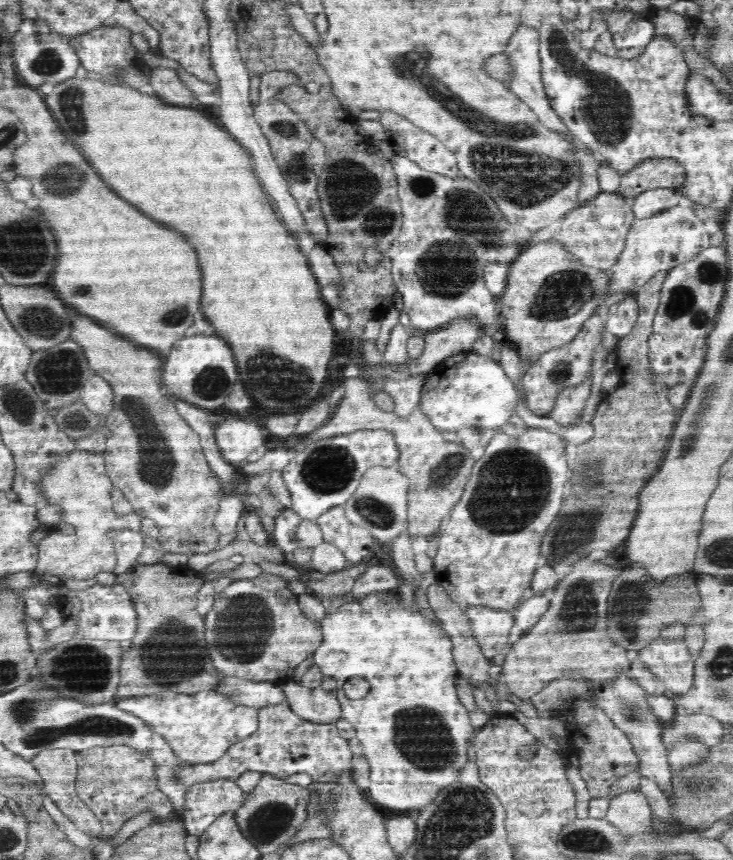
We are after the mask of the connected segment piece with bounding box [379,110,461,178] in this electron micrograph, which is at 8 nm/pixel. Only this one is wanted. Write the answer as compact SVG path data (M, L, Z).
M390 110L380 111L379 122L385 128L386 141L392 147L394 154L408 157L424 170L434 170L435 173L458 178L461 175L458 168L457 152L451 151L444 143L440 142L433 134L418 128L406 117L400 116Z

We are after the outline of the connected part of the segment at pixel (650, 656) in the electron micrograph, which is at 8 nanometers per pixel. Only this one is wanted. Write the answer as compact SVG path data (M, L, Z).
M654 640L638 652L638 660L656 674L674 694L686 694L692 688L694 662L682 640Z

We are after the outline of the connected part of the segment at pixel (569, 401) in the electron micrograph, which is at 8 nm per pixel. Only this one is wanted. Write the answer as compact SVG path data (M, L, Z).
M592 376L586 377L576 386L564 389L556 398L556 406L548 416L552 417L559 425L576 424L582 410L584 410L584 402L590 396L590 385L592 384Z

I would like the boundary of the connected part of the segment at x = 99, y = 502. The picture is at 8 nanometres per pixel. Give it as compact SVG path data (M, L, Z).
M74 450L60 457L60 462L52 466L52 470L39 480L39 490L45 496L44 504L53 504L61 508L62 520L72 526L94 526L100 524L102 531L117 531L128 528L141 530L141 520L137 513L130 512L124 516L114 512L111 490L114 489L107 476L103 453Z

